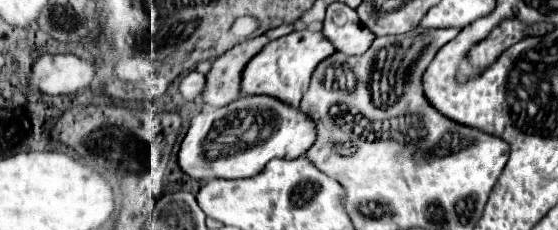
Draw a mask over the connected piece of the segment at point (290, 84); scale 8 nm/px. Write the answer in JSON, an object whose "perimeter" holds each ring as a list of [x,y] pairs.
{"perimeter":[[[298,26],[295,28],[295,32],[269,42],[265,46],[265,50],[261,50],[261,54],[257,54],[257,58],[253,58],[253,62],[249,62],[249,66],[245,68],[243,84],[241,84],[243,94],[277,96],[283,102],[297,106],[301,102],[303,94],[307,92],[311,76],[313,76],[315,68],[319,66],[319,62],[337,52],[337,48],[325,38],[322,27],[319,30],[313,30],[307,26]]]}

